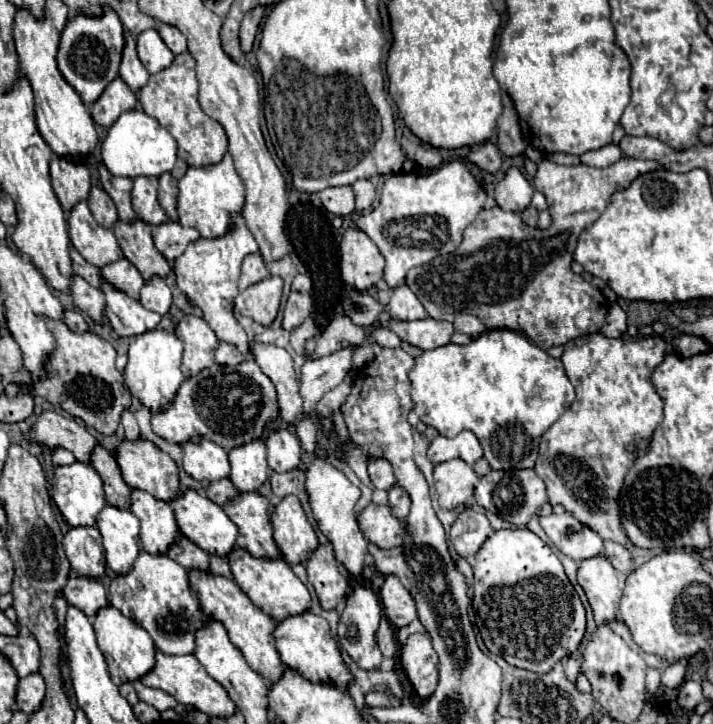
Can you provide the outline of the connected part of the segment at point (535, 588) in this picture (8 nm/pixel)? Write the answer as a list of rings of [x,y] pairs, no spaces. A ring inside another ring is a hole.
[[[509,528],[497,530],[487,538],[487,544],[479,548],[473,560],[475,584],[473,584],[473,606],[487,626],[491,640],[489,650],[503,656],[509,664],[531,672],[549,672],[567,654],[575,652],[585,634],[585,608],[575,588],[565,576],[563,564],[555,552],[531,530]]]

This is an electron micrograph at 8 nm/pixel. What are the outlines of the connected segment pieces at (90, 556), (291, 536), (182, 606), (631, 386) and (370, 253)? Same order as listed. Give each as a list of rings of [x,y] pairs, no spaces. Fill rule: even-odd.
[[[71,528],[63,536],[63,548],[79,576],[99,578],[105,574],[105,550],[97,528]]]
[[[285,496],[271,514],[273,536],[287,564],[305,564],[319,546],[317,534],[309,524],[297,496]]]
[[[141,552],[139,558],[135,560],[133,570],[129,574],[117,576],[111,582],[109,604],[115,606],[123,616],[127,616],[129,620],[133,620],[141,628],[145,628],[149,632],[149,636],[153,638],[155,650],[159,650],[163,654],[195,654],[195,632],[211,622],[211,616],[207,616],[201,610],[199,598],[197,598],[195,590],[191,588],[189,572],[183,566],[175,564],[175,560],[171,560],[167,554],[151,556],[147,552]]]
[[[601,332],[581,334],[575,340],[565,344],[565,352],[561,356],[563,368],[571,384],[575,386],[577,400],[563,412],[563,416],[541,436],[539,458],[535,464],[535,474],[545,482],[549,502],[563,504],[567,512],[575,518],[585,522],[591,530],[595,530],[603,540],[619,542],[627,548],[633,544],[627,540],[621,522],[619,522],[619,508],[617,498],[623,486],[623,478],[631,468],[635,454],[629,454],[625,448],[627,444],[637,444],[641,452],[645,450],[653,430],[663,420],[663,400],[657,396],[653,386],[649,384],[649,376],[657,364],[665,358],[665,342],[659,336],[649,336],[641,340],[623,340],[623,338],[607,338]],[[587,444],[595,444],[595,452],[587,452]]]
[[[349,228],[341,240],[341,276],[349,288],[367,292],[383,278],[385,260],[371,238]]]

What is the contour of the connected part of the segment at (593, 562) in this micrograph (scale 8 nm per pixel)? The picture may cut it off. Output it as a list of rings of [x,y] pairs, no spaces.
[[[603,556],[579,562],[577,582],[585,590],[585,596],[593,608],[595,622],[609,622],[617,618],[617,600],[621,596],[617,570]]]

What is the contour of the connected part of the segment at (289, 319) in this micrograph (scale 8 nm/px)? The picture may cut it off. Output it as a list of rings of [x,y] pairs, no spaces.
[[[291,292],[285,312],[283,312],[283,328],[291,330],[291,328],[299,326],[311,314],[311,308],[313,308],[313,300],[309,294]]]

